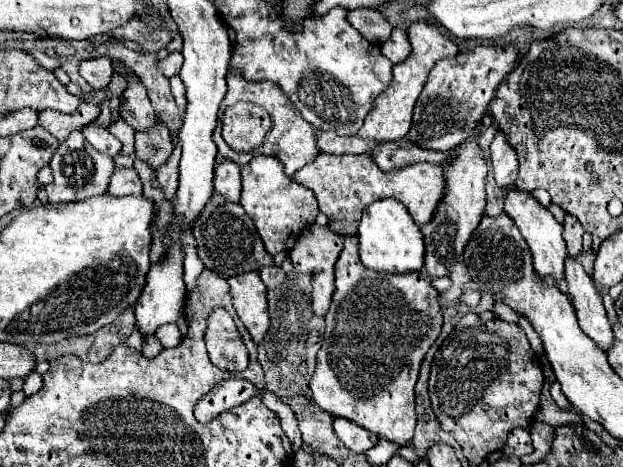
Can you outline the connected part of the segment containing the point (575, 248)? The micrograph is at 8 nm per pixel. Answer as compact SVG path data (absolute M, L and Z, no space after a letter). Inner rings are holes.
M567 215L565 217L565 223L563 223L565 231L563 231L563 239L567 243L567 253L571 257L577 257L583 253L583 247L581 247L581 237L585 233L585 229L581 227L581 223L577 221L577 217L573 215Z

